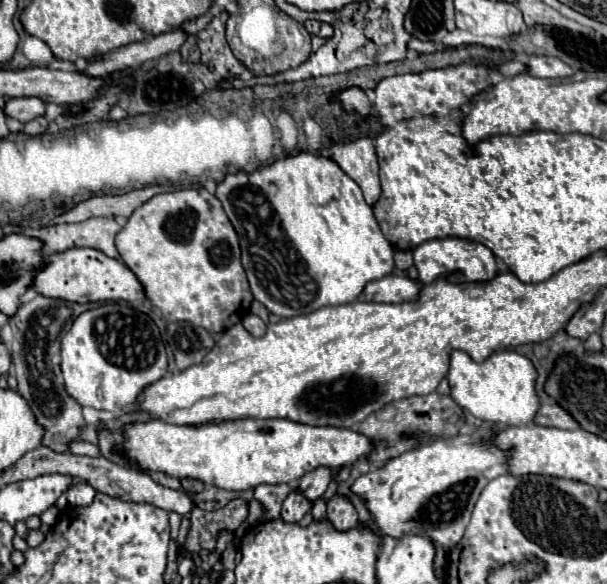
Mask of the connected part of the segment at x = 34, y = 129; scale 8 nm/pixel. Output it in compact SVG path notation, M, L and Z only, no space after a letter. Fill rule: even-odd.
M38 117L38 119L34 119L34 121L24 125L24 133L28 133L28 135L42 135L48 127L50 127L50 121L46 117Z

